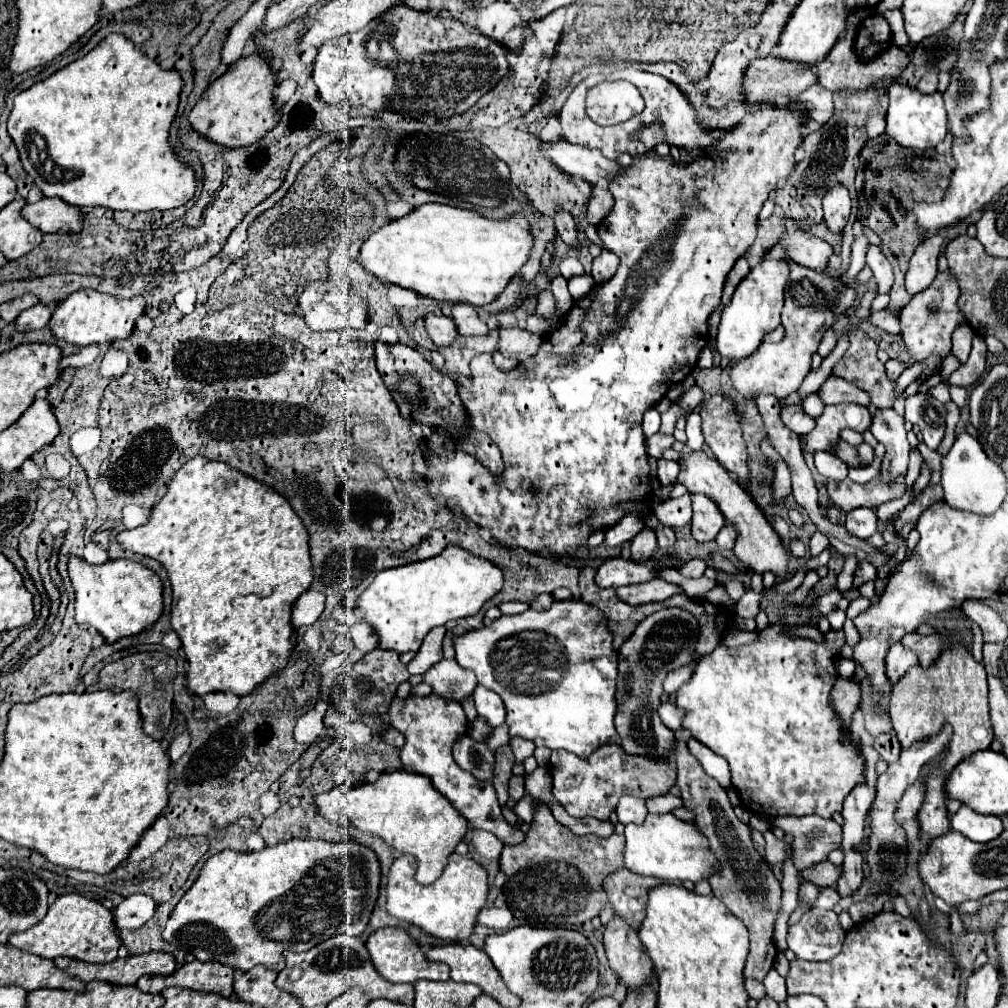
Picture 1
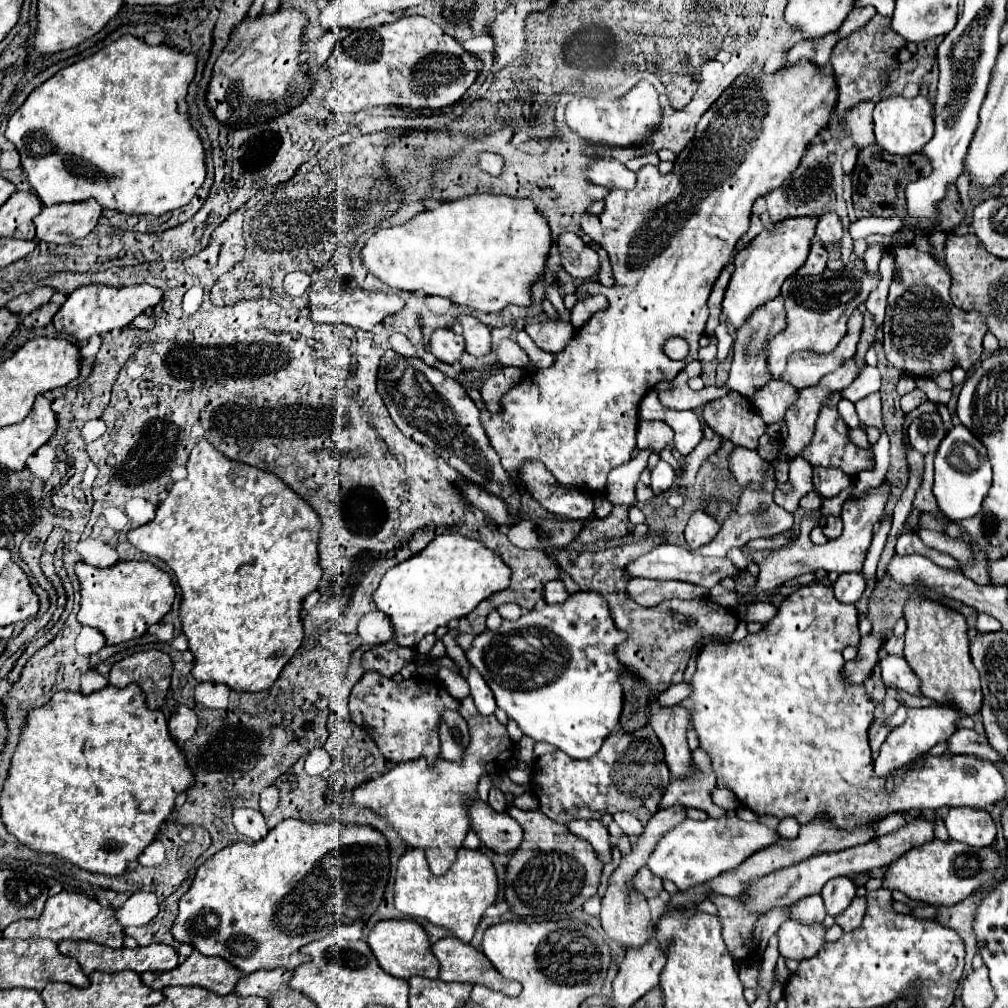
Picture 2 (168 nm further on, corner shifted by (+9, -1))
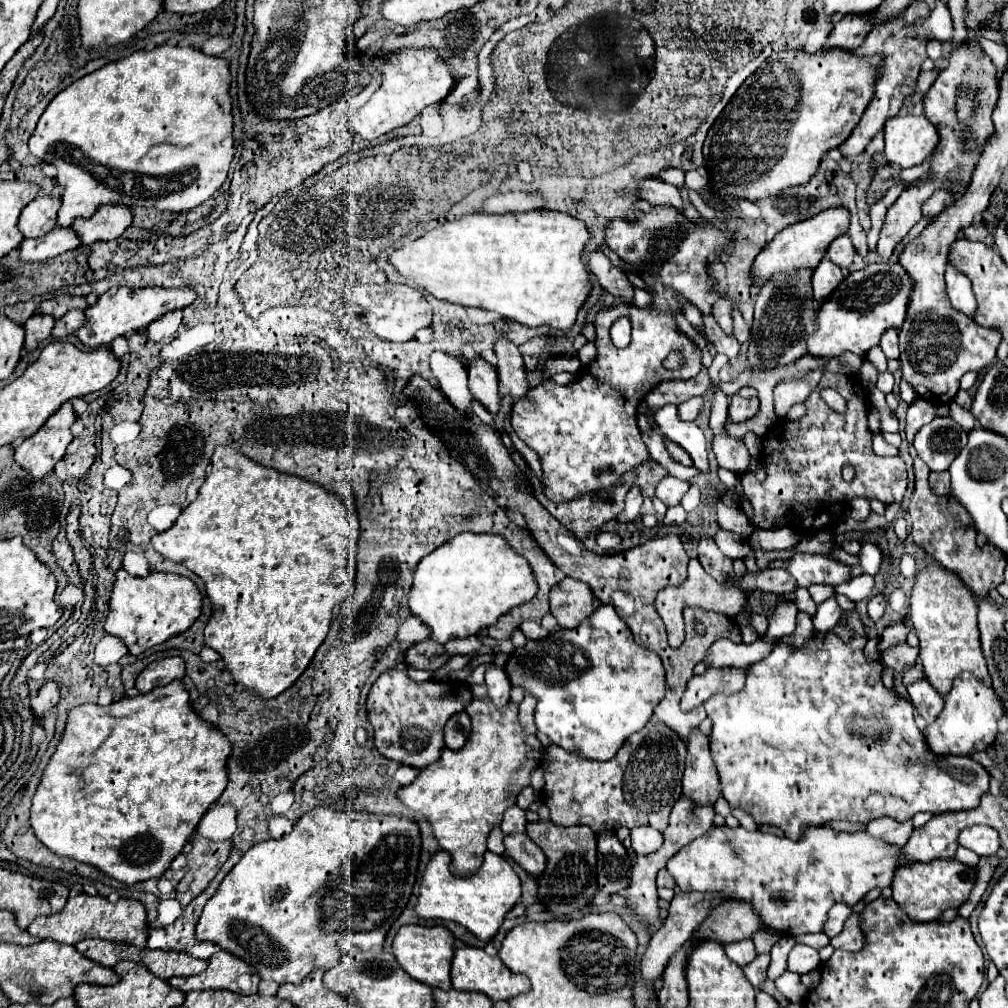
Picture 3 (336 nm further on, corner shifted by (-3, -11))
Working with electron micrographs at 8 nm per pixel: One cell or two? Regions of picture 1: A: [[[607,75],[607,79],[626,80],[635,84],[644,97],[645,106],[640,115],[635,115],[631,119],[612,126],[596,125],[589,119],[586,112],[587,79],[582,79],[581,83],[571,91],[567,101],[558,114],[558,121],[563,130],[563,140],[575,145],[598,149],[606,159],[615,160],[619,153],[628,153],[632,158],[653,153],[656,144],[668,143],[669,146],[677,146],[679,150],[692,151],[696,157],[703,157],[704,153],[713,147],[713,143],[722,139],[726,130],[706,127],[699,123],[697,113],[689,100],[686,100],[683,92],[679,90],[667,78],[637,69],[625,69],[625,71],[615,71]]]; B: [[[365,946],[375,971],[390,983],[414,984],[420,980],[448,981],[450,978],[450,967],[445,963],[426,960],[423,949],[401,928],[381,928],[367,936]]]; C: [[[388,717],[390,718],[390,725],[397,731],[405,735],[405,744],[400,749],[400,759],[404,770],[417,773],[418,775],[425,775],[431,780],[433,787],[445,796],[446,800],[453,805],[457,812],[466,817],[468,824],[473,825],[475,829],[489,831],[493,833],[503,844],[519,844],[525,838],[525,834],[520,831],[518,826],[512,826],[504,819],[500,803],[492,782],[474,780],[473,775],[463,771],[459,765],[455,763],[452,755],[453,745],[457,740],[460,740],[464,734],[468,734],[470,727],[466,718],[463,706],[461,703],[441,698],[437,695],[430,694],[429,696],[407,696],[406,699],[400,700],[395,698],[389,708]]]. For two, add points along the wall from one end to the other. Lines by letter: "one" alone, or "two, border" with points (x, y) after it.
A: one
B: one
C: one

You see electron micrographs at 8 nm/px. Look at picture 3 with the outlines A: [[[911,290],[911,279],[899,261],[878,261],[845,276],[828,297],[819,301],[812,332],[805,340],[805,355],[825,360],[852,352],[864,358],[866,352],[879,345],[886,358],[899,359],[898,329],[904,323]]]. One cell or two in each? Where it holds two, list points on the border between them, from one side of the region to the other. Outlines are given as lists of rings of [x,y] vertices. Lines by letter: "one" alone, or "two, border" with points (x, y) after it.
A: two, border (897, 330), (891, 326), (887, 327), (879, 337), (879, 344)

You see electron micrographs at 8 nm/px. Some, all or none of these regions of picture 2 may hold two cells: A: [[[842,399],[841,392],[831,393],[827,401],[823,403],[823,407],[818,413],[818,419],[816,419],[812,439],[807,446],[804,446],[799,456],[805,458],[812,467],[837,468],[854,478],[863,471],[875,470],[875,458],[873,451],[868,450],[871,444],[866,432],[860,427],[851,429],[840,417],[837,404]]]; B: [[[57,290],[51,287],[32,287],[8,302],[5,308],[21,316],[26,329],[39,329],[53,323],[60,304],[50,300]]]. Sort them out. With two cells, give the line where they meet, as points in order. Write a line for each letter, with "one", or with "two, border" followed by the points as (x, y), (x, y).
A: two, border (851, 429), (848, 432), (848, 437), (857, 446), (867, 449)
B: two, border (50, 300), (35, 309), (21, 317)

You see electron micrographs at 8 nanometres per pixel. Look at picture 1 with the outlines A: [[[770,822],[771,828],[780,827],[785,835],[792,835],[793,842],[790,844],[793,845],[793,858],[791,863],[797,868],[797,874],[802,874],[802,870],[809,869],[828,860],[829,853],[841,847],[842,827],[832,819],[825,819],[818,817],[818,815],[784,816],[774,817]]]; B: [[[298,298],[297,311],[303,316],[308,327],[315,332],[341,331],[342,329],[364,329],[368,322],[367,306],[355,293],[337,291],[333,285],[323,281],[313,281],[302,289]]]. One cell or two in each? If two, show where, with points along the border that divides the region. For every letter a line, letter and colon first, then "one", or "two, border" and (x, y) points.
A: one
B: one

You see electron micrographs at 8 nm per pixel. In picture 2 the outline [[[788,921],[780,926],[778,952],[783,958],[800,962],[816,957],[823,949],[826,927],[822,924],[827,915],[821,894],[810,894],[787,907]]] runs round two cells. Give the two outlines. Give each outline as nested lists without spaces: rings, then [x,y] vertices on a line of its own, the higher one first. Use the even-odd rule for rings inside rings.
[[[810,894],[787,907],[788,919],[800,923],[822,923],[827,915],[821,894]]]
[[[789,919],[777,932],[779,954],[798,962],[816,957],[825,944],[826,929],[822,923],[807,924]]]

